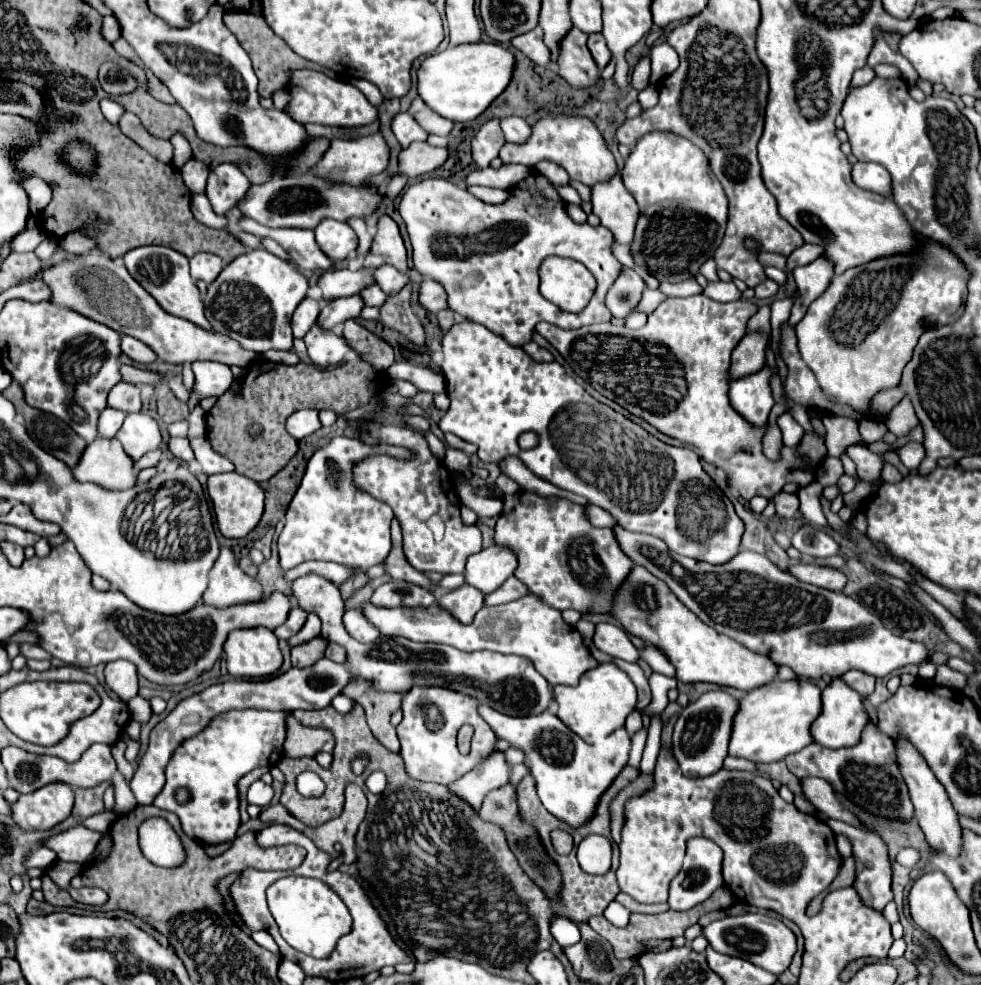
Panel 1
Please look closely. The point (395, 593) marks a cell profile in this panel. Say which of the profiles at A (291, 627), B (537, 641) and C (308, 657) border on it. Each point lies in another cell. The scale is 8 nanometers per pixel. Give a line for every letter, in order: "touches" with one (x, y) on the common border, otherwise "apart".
A: apart
B: touches (400, 605)
C: apart

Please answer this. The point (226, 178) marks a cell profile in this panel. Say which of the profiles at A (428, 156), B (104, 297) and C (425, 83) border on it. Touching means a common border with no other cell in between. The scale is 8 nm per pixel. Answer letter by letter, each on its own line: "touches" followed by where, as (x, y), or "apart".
A: apart
B: apart
C: apart

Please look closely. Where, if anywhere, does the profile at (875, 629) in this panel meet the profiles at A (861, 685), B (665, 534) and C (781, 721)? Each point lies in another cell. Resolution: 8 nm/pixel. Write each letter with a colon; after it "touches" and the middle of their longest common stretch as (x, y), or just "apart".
A: touches (857, 670)
B: touches (674, 551)
C: touches (806, 678)

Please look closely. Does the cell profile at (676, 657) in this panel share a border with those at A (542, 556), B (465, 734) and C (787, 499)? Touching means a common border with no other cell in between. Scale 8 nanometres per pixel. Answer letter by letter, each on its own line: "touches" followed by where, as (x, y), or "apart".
A: touches (620, 587)
B: apart
C: apart

